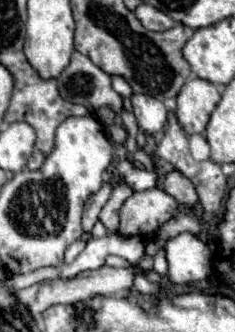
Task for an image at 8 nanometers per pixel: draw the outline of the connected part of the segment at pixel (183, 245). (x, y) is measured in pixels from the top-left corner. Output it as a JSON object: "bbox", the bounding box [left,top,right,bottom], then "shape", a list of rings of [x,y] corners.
{"bbox":[164,234,212,284],"shape":[[[178,234],[164,246],[168,258],[168,276],[172,284],[204,280],[212,270],[208,244],[194,234]]]}

